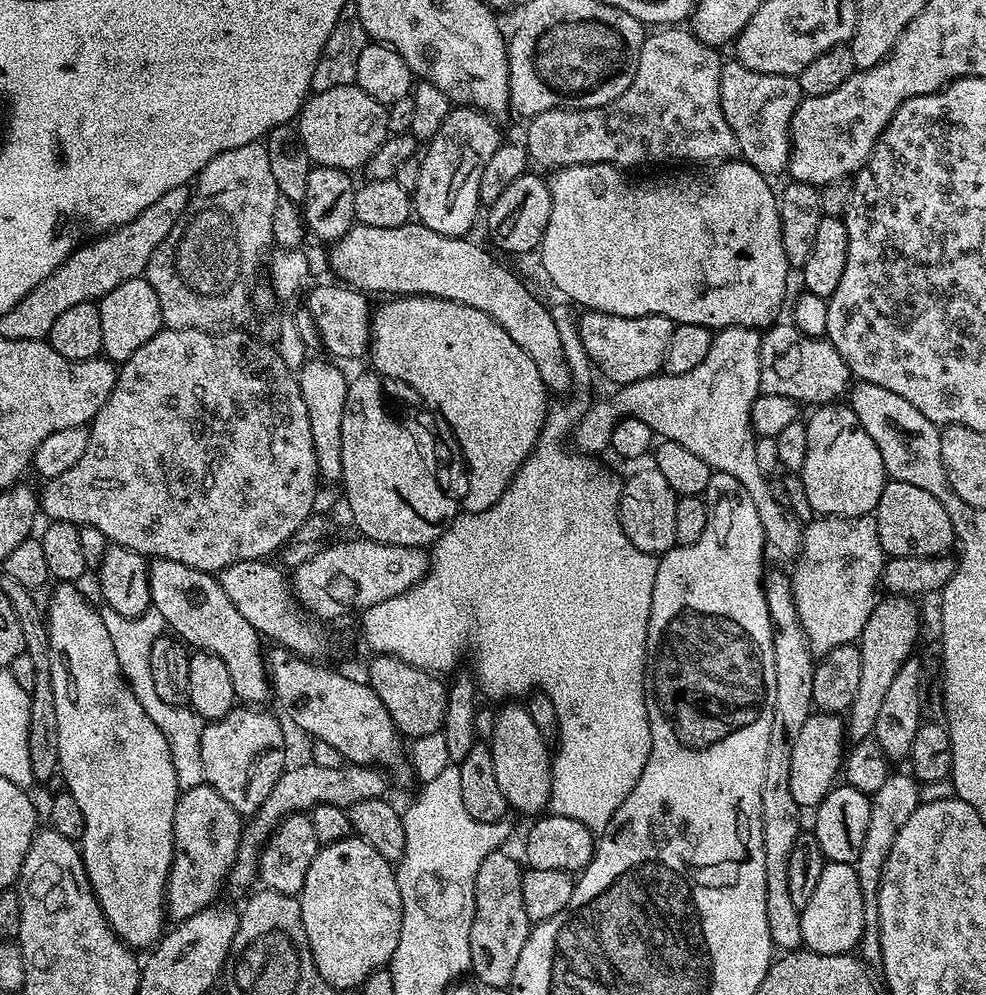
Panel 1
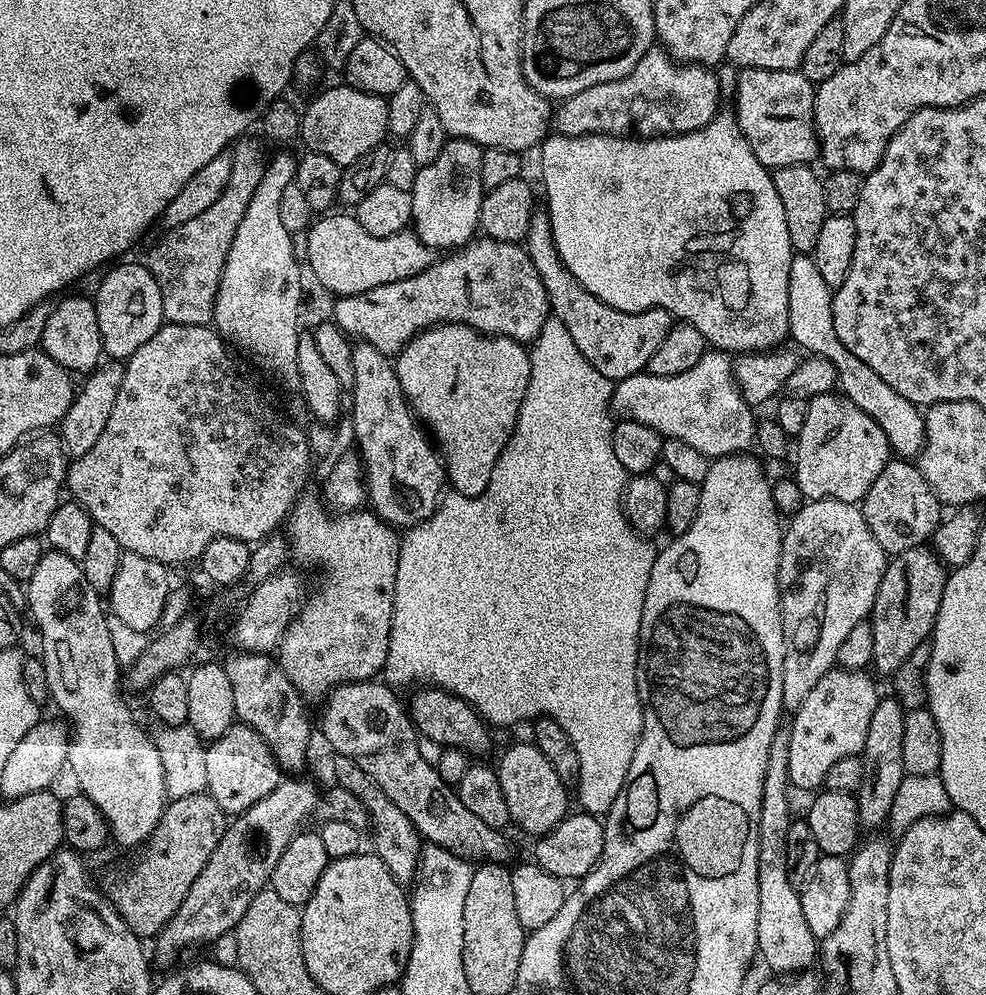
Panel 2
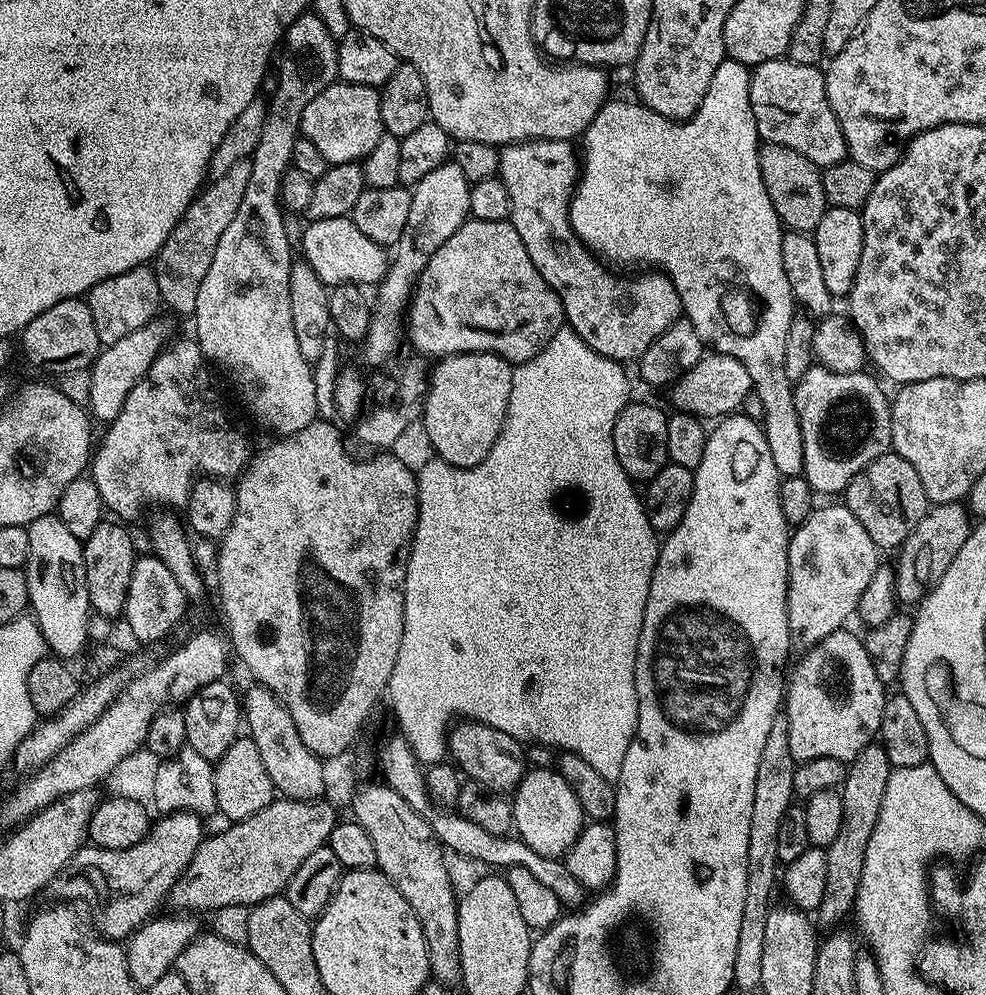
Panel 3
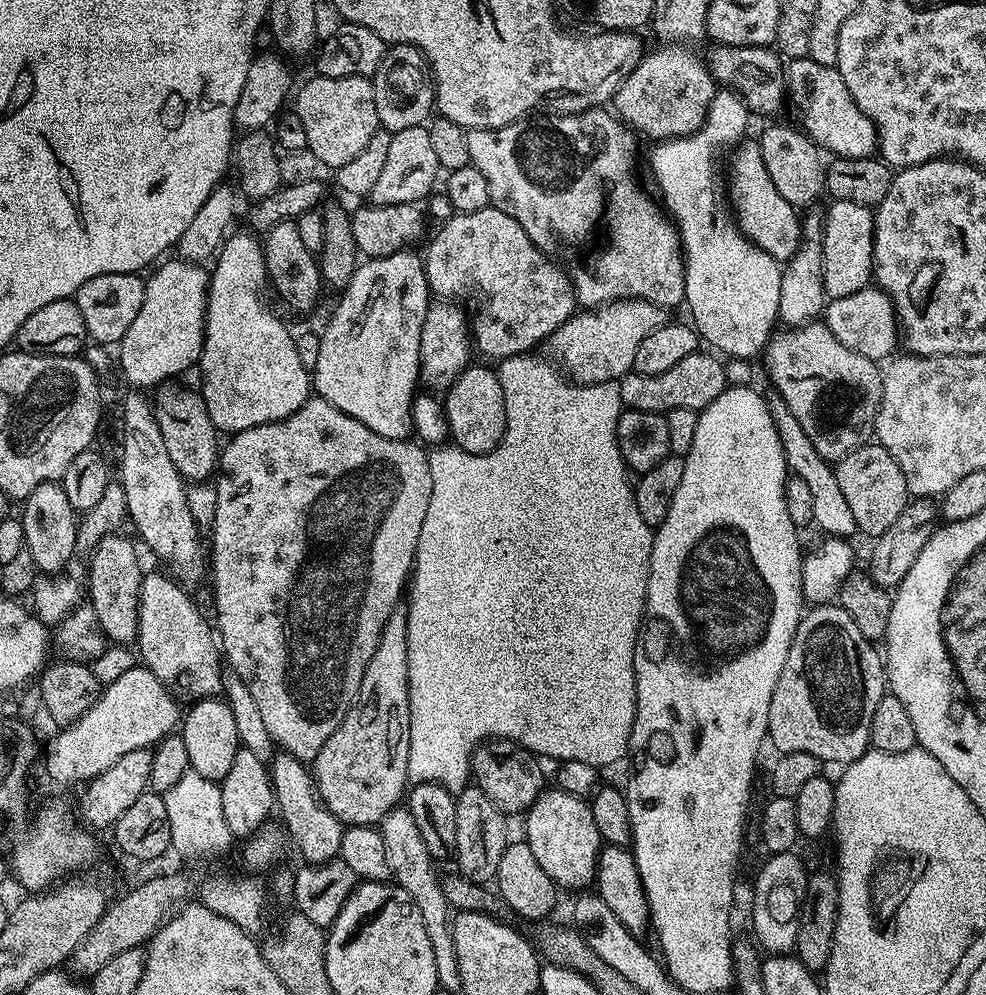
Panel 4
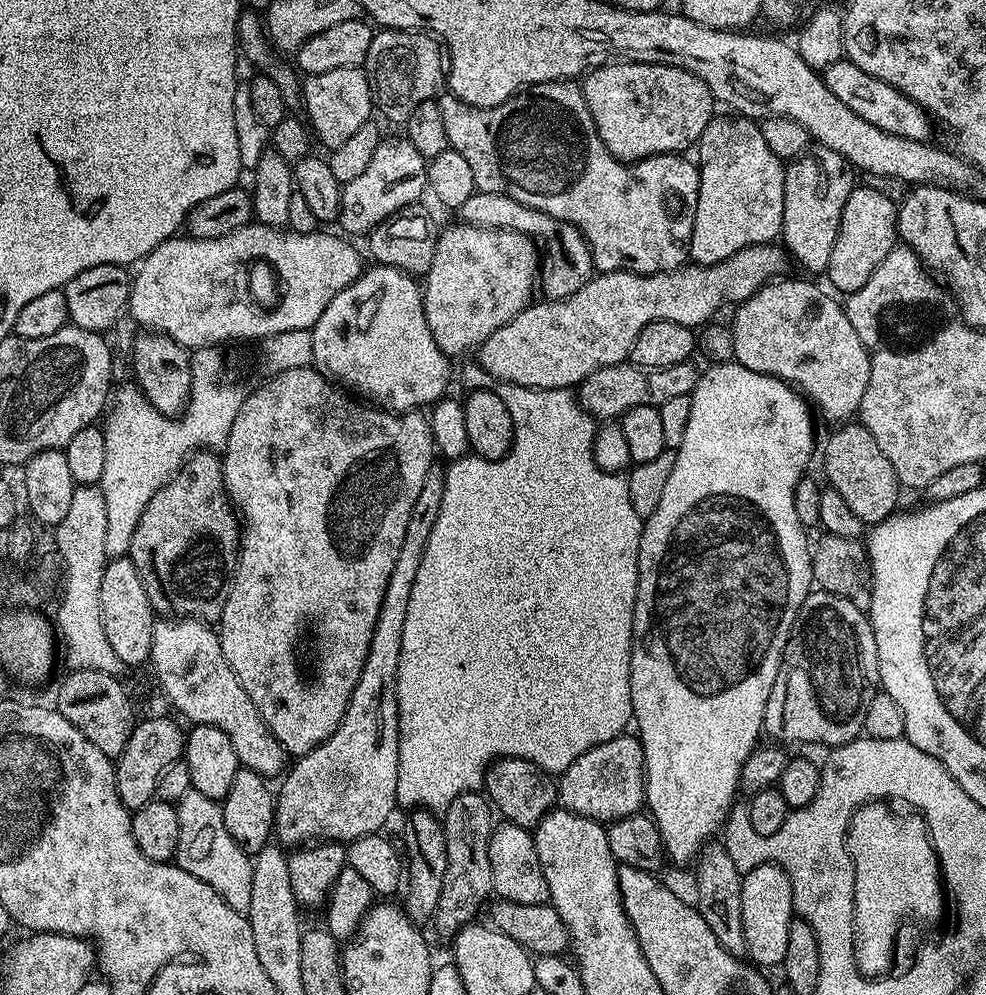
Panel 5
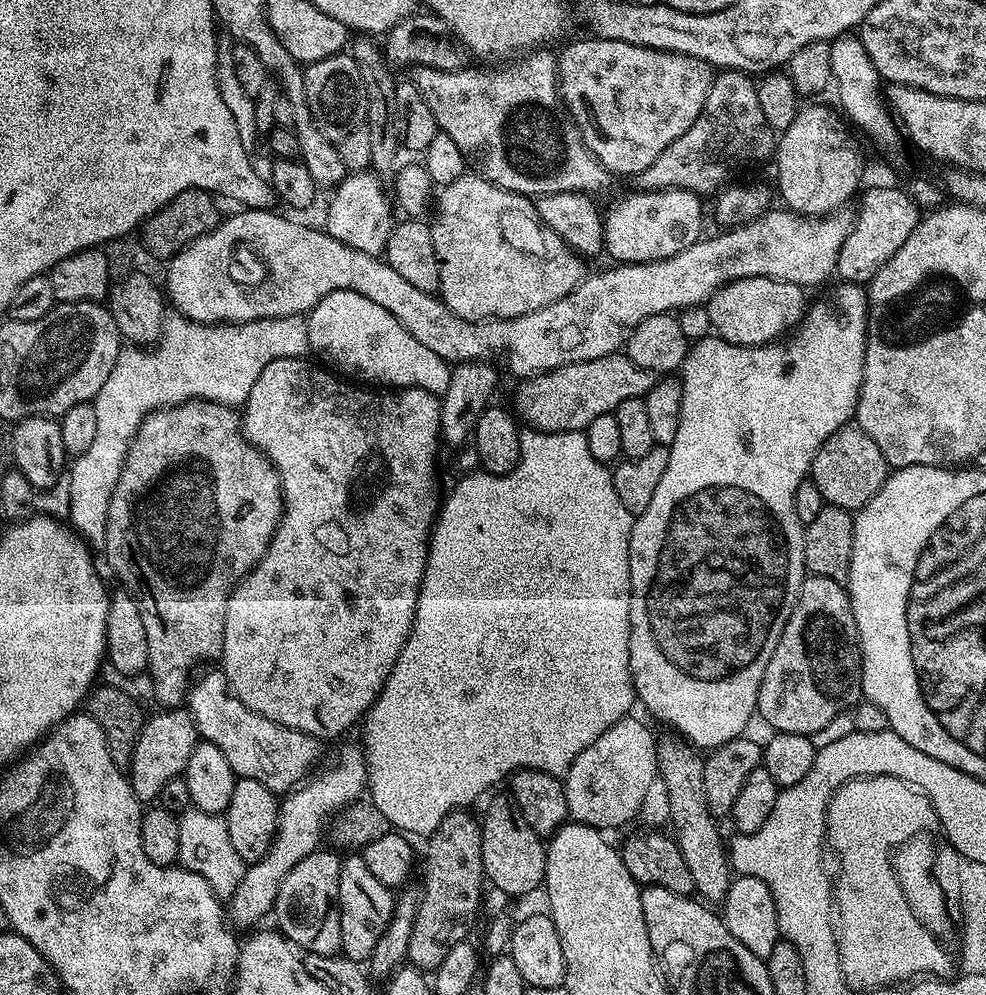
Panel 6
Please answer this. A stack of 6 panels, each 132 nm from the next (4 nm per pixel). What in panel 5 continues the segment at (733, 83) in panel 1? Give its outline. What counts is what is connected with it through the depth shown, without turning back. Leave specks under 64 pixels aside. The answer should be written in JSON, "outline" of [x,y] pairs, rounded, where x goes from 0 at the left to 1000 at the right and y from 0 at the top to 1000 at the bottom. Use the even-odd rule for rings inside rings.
{"outline":[[[858,58],[846,62],[846,66],[835,69],[834,75],[842,94],[846,94],[846,98],[860,107],[870,119],[876,119],[882,127],[888,127],[899,135],[907,135],[920,141],[942,140],[941,136],[944,135],[947,125],[941,114],[909,88],[878,74],[876,70],[870,70],[866,62]]]}

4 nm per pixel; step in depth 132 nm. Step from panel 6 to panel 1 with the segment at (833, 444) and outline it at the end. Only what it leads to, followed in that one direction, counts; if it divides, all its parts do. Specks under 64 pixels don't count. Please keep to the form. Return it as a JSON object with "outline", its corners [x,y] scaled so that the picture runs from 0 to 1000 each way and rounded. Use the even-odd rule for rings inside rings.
{"outline":[[[902,481],[895,492],[895,501],[890,501],[890,509],[886,516],[890,529],[890,545],[895,545],[898,560],[907,559],[955,559],[965,556],[971,546],[968,529],[963,525],[963,517],[959,517],[956,502],[943,492],[934,492],[924,484]]]}

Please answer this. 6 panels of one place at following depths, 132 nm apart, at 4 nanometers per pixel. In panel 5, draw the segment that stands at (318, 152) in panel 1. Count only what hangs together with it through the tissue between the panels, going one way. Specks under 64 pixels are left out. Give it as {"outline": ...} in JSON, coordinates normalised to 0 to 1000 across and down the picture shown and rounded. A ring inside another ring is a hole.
{"outline":[[[365,68],[331,70],[331,74],[309,75],[306,80],[306,109],[312,112],[310,121],[319,140],[322,137],[330,145],[330,150],[347,147],[351,139],[362,134],[363,127],[374,124],[376,117],[373,116],[378,116],[379,102],[372,75]]]}

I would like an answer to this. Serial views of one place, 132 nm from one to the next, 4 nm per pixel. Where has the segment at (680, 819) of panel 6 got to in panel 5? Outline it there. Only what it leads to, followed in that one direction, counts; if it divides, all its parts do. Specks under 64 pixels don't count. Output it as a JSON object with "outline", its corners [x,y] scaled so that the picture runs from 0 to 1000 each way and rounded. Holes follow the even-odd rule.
{"outline":[[[719,846],[710,854],[705,865],[706,872],[706,905],[705,912],[710,914],[712,923],[716,923],[716,931],[724,935],[724,943],[740,955],[740,959],[754,962],[759,956],[757,935],[753,935],[753,878],[744,866],[740,866],[740,858],[736,858],[733,847]]]}

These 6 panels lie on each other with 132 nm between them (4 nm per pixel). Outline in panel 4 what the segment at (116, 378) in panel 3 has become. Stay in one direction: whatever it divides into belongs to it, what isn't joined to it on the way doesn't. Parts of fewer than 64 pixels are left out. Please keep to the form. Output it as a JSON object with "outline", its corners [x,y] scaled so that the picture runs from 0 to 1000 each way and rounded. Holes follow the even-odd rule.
{"outline":[[[182,259],[169,261],[161,266],[163,269],[154,278],[151,276],[147,280],[144,312],[140,312],[140,320],[136,320],[132,332],[128,332],[120,347],[126,382],[138,392],[157,391],[173,383],[170,382],[173,378],[190,370],[198,371],[205,356],[212,270]]]}

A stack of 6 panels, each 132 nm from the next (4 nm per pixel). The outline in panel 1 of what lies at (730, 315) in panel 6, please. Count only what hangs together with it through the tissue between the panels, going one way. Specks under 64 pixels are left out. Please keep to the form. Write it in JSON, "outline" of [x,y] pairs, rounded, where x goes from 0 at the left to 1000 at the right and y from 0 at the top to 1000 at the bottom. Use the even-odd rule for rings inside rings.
{"outline":[[[856,404],[834,406],[817,422],[817,464],[810,474],[822,509],[836,521],[867,521],[887,516],[899,485],[895,456],[874,432],[870,416]]]}

